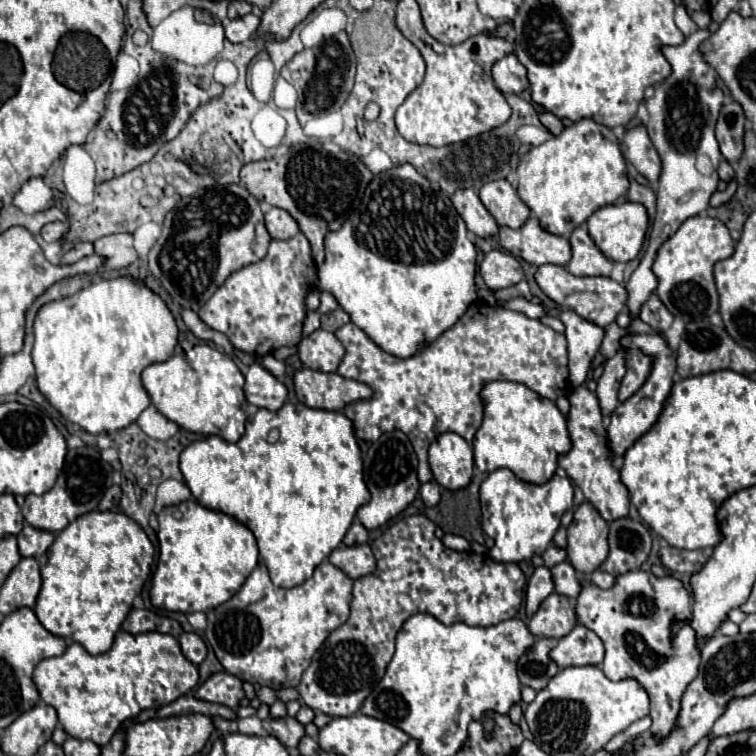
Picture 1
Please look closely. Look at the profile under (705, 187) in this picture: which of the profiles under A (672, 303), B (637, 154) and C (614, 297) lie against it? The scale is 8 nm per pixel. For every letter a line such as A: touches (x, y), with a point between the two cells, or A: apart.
A: touches (663, 243)
B: touches (657, 153)
C: touches (627, 295)

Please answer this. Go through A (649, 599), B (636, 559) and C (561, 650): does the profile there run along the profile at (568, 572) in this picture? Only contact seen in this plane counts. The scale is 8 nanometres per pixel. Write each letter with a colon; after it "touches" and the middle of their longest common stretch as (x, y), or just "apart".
A: touches (581, 589)
B: apart
C: apart

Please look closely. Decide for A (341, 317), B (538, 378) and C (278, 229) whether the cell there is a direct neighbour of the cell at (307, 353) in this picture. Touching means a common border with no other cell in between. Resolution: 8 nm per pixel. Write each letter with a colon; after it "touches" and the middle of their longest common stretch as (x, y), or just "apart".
A: touches (327, 330)
B: touches (343, 347)
C: apart

